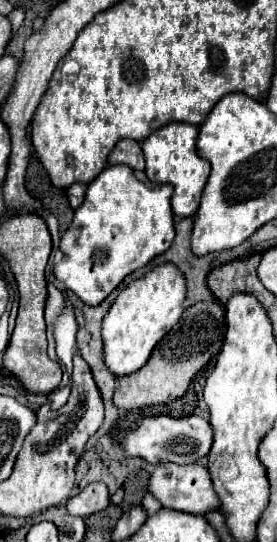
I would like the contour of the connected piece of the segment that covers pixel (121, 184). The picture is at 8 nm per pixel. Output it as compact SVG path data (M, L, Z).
M125 164L107 166L93 182L89 182L83 204L75 210L71 226L65 230L61 238L63 260L55 264L55 278L59 278L67 290L73 290L85 304L97 306L101 304L119 284L121 280L143 268L151 258L165 252L175 238L173 212L171 212L171 186L155 184L147 180L143 172L135 172Z

